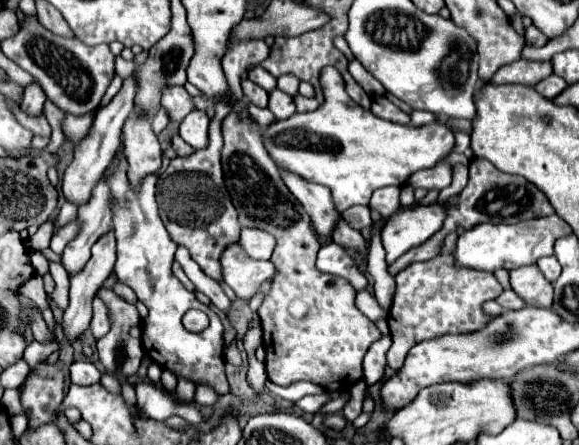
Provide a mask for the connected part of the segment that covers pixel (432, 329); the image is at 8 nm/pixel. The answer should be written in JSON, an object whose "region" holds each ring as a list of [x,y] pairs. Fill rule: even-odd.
{"region":[[[437,255],[423,263],[411,263],[395,275],[397,291],[389,311],[389,329],[393,345],[387,353],[389,367],[399,371],[409,349],[425,339],[439,335],[463,335],[481,331],[491,317],[483,311],[483,303],[501,295],[501,285],[489,271],[475,271],[451,263],[451,255]]]}

